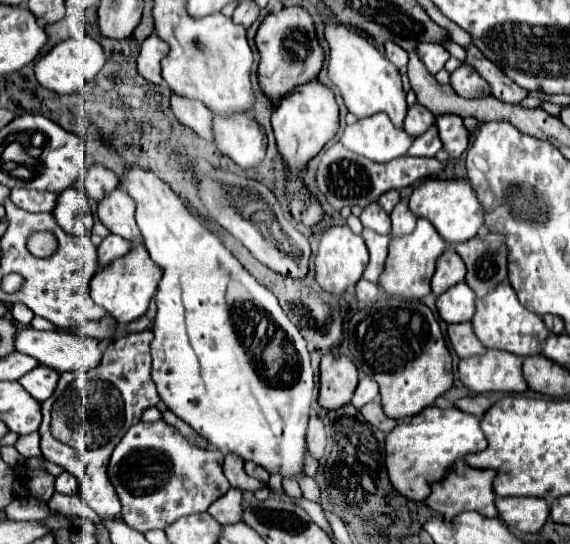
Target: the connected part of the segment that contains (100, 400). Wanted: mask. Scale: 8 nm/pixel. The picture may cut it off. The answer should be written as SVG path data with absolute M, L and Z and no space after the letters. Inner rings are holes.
M150 330L116 338L104 350L100 366L88 372L90 390L86 396L72 392L66 378L60 378L54 394L42 402L42 424L38 430L42 456L78 478L78 494L102 518L114 520L120 516L118 496L114 496L114 488L110 488L110 480L106 480L110 452L128 428L140 420L142 412L160 400L152 380L152 338L154 334Z

